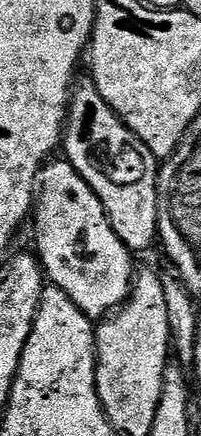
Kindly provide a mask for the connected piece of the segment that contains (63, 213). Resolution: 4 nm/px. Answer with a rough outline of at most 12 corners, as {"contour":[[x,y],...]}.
{"contour":[[65,159],[36,185],[49,284],[91,319],[130,300],[136,268]]}

